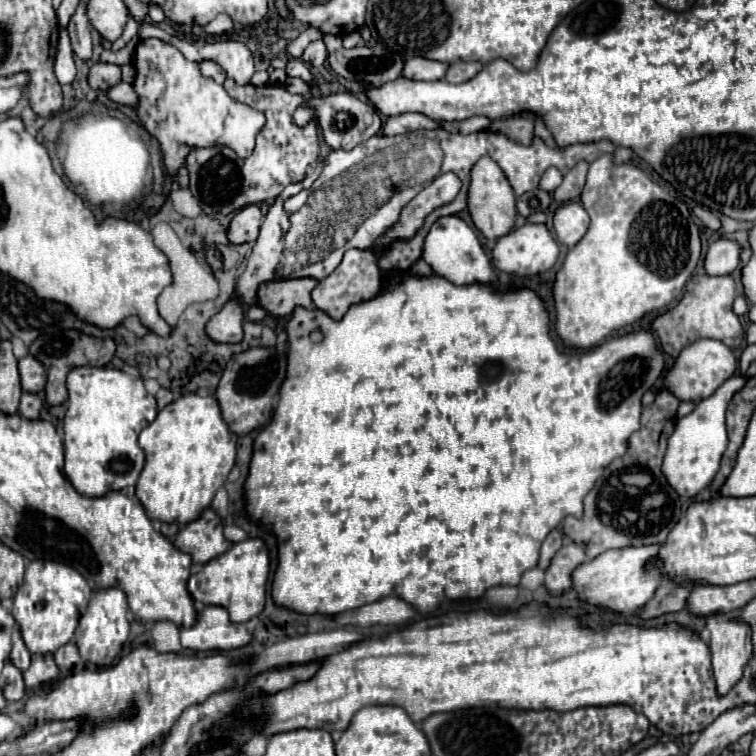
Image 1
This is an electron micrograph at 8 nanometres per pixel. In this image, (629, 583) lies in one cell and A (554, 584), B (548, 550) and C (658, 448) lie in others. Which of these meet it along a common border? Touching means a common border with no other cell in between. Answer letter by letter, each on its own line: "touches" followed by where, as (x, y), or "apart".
A: touches (571, 574)
B: apart
C: touches (622, 547)

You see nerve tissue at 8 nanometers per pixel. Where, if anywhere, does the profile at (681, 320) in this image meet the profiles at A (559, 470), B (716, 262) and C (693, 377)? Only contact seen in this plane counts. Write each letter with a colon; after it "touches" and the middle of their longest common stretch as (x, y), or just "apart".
A: touches (657, 343)
B: touches (714, 275)
C: touches (706, 338)

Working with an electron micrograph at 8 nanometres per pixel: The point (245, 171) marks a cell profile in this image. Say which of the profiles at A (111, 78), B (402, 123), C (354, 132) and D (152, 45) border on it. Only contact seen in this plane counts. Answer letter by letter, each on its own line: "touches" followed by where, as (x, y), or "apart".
A: apart
B: apart
C: touches (304, 125)
D: touches (228, 145)

